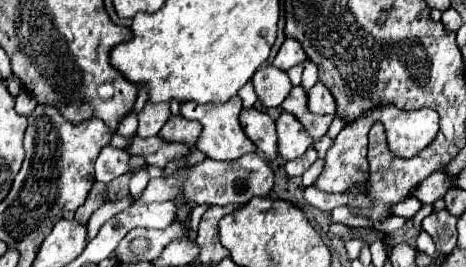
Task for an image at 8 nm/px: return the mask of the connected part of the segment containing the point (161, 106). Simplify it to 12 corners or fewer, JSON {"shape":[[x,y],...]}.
{"shape":[[147,103],[137,135],[147,139],[171,117],[169,103]]}

